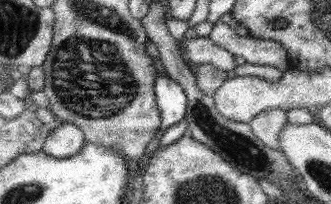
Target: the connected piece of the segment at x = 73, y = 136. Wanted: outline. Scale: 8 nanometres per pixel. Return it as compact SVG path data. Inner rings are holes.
M63 122L45 138L42 152L55 159L67 159L76 156L86 146L86 142L77 126Z

